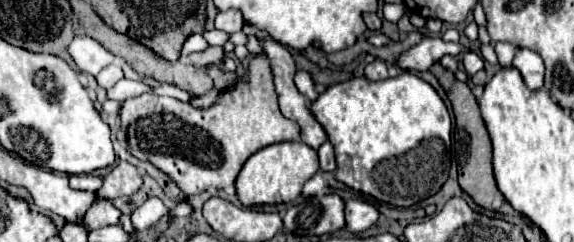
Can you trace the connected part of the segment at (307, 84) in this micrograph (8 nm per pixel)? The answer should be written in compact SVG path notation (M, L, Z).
M297 72L295 74L295 84L297 84L297 90L305 96L305 98L309 98L311 102L317 98L317 92L315 92L315 86L313 86L313 80L311 80L311 76L307 74L307 72Z

